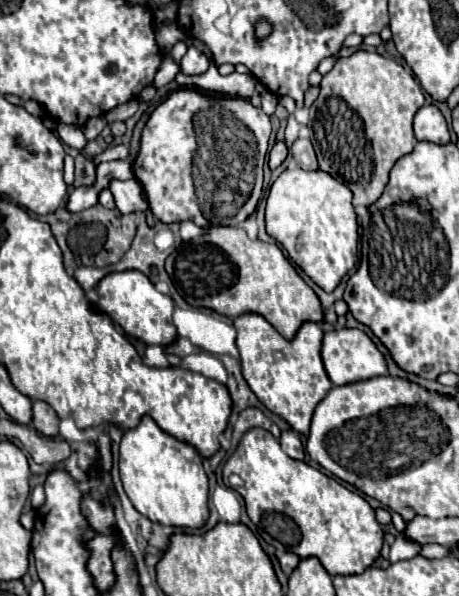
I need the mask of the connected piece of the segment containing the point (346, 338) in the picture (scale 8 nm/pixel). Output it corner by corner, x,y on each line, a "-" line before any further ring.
342,328
334,332
326,332
324,344
322,344
322,360
334,386
344,386
348,382
358,382
358,380
368,380
374,376
388,374
388,366
382,352
362,330
356,330
356,328

